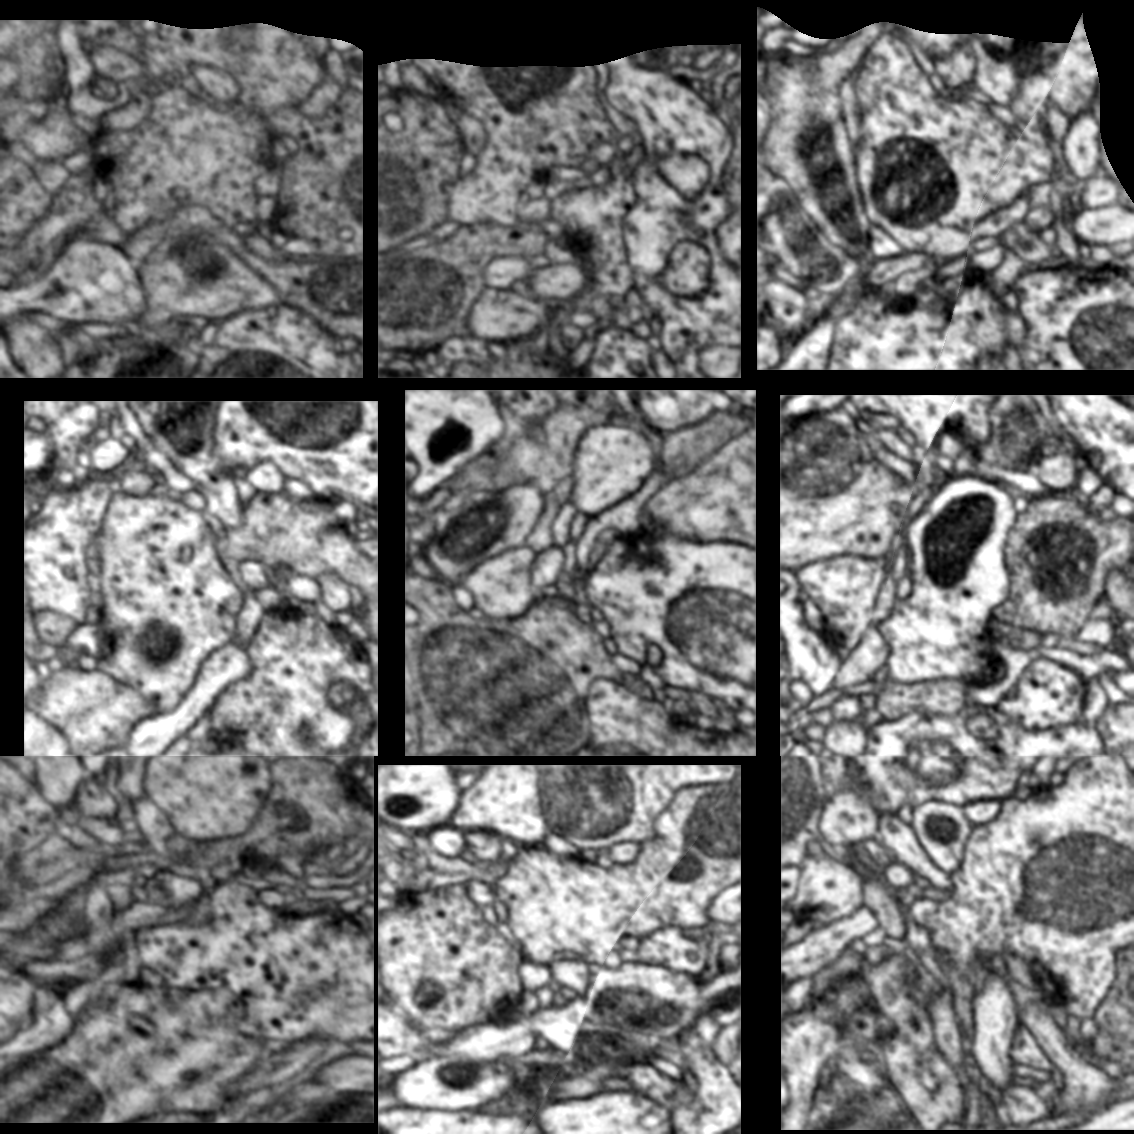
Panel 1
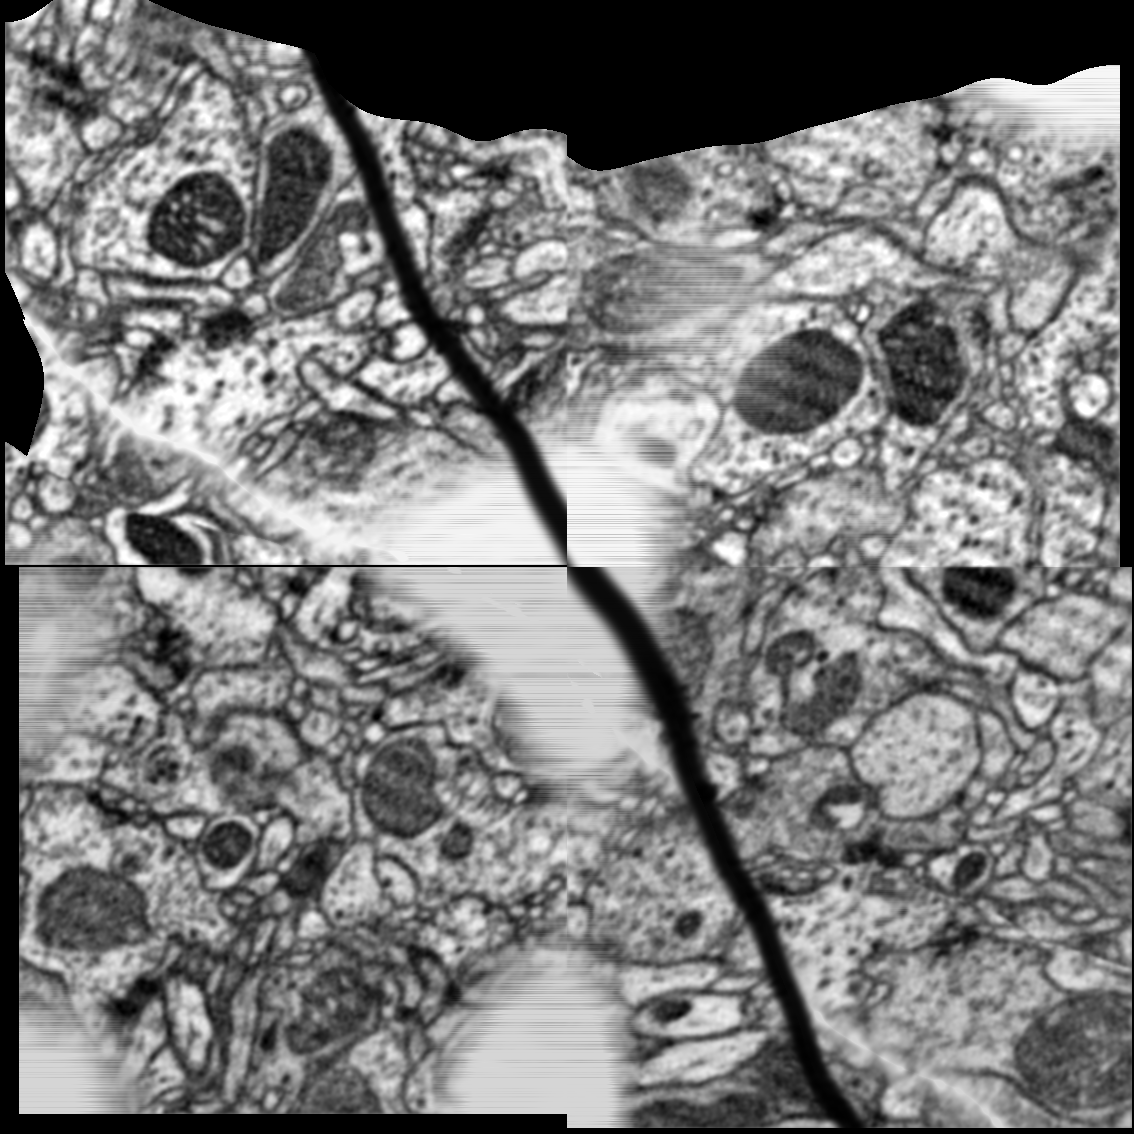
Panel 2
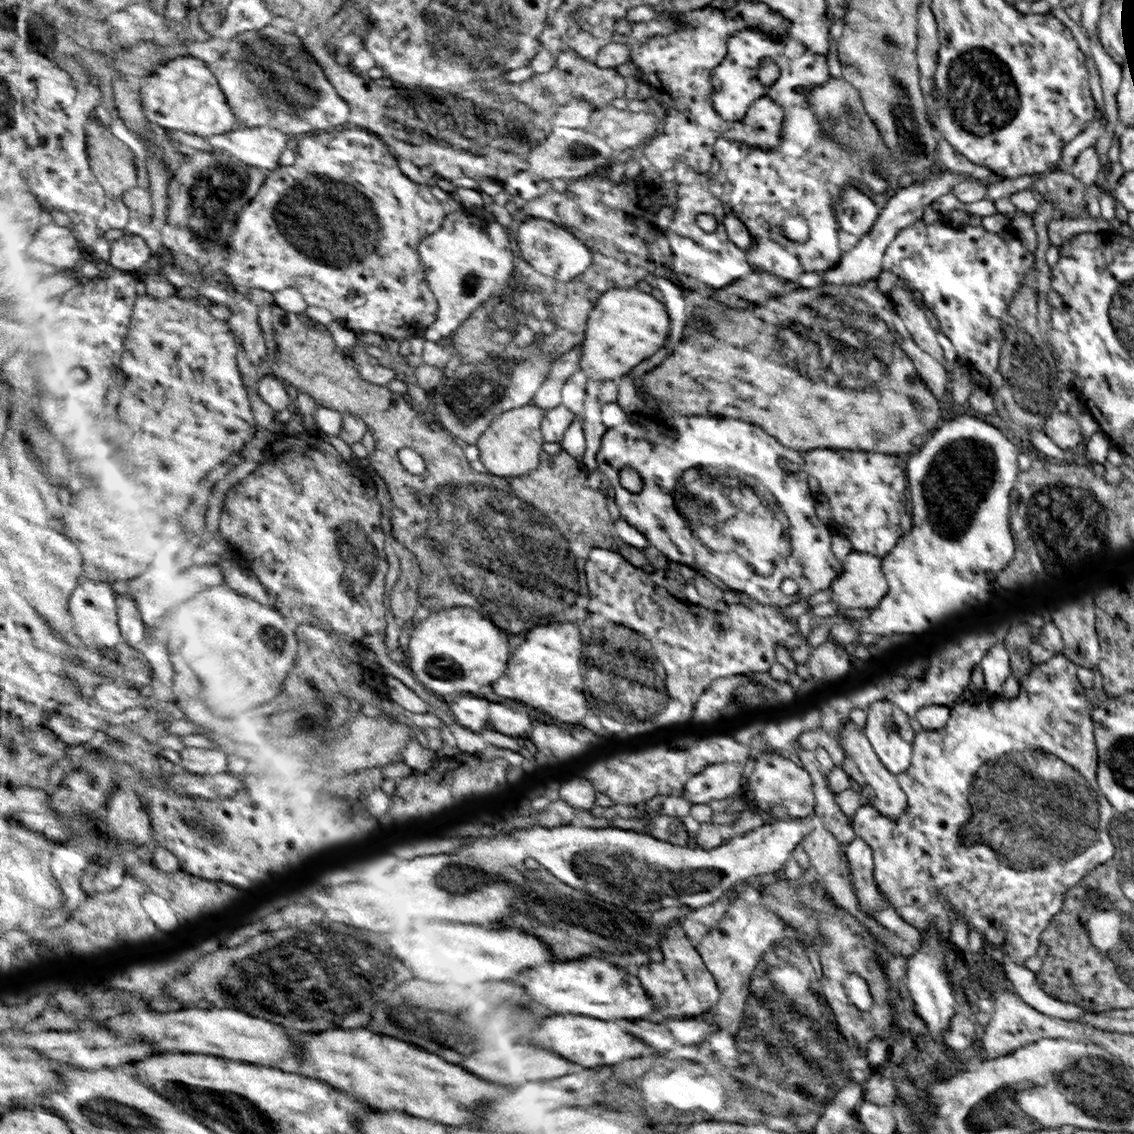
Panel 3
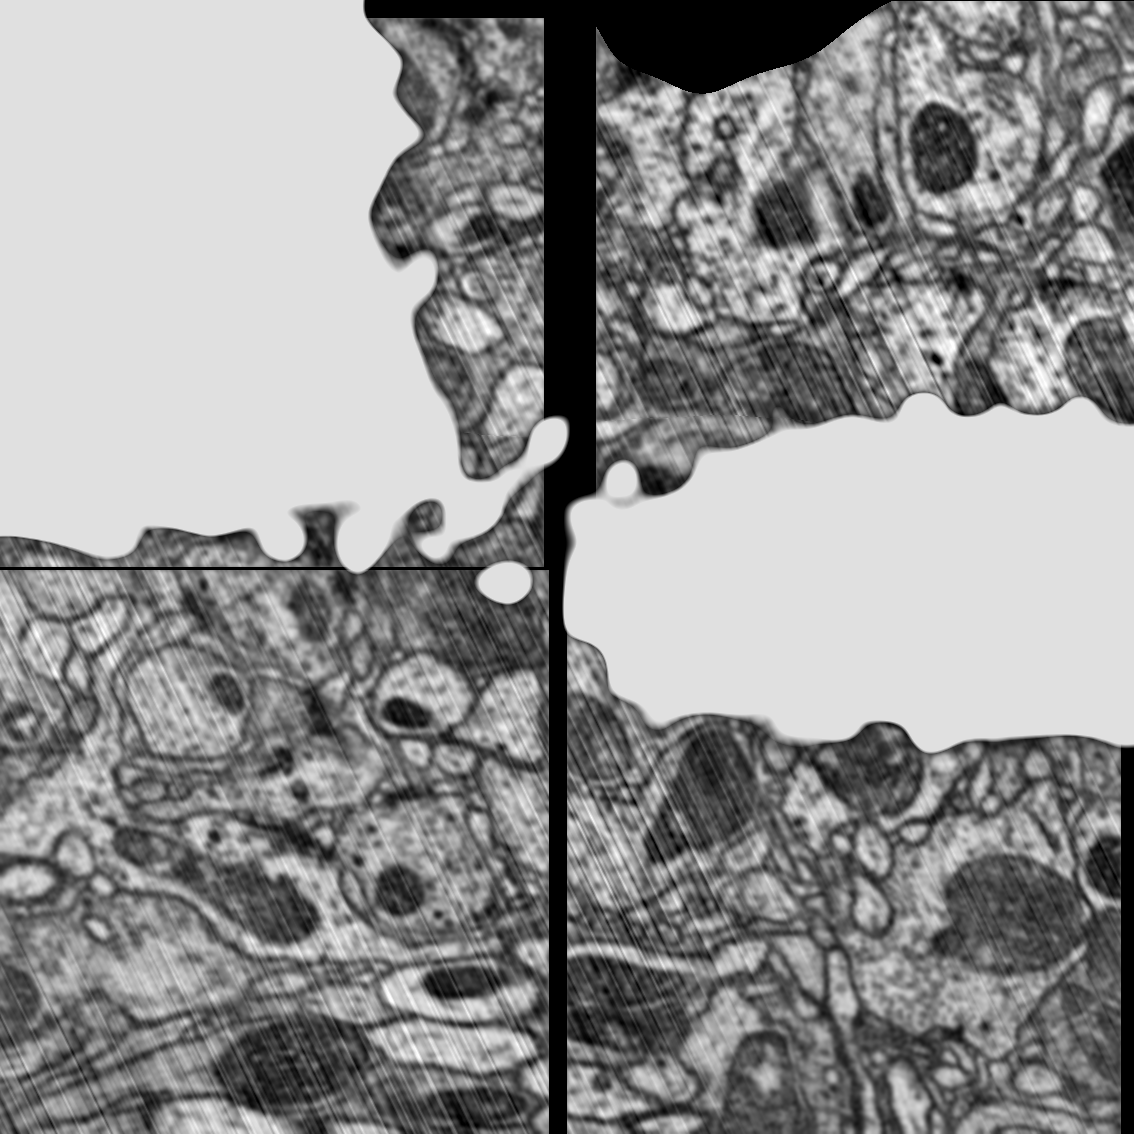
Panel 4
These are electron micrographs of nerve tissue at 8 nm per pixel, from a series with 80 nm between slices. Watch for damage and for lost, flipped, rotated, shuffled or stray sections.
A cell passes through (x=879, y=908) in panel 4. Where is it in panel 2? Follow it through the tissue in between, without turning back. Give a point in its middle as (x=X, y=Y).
(x=276, y=838)

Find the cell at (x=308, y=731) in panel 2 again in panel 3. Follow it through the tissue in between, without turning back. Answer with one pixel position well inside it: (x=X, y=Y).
(x=830, y=664)

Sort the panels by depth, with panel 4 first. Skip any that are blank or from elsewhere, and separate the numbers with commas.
4, 3, 1, 2

